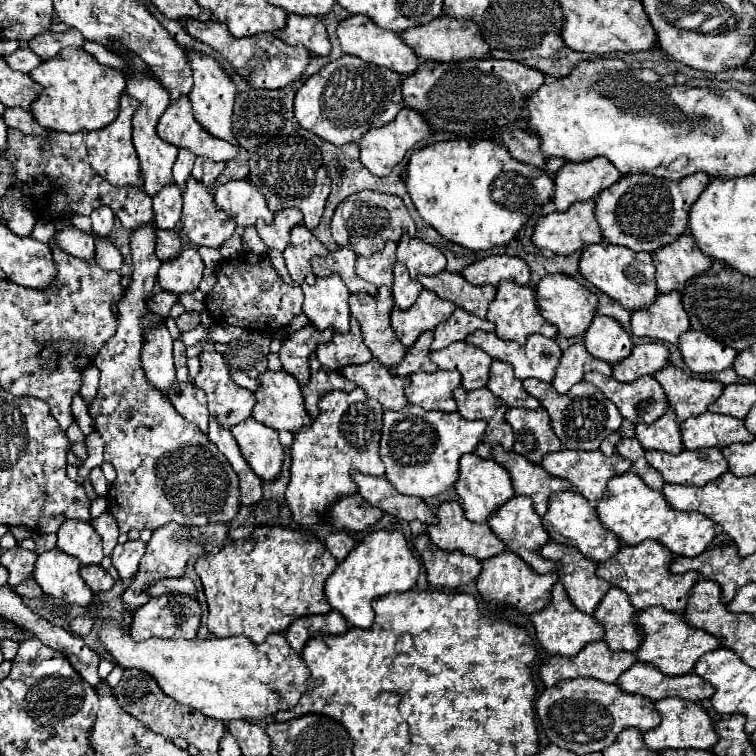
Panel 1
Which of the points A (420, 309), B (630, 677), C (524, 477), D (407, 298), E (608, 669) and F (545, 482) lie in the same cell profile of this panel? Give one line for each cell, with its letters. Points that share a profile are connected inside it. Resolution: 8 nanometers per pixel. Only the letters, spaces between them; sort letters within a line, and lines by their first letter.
A
B
C F
D
E

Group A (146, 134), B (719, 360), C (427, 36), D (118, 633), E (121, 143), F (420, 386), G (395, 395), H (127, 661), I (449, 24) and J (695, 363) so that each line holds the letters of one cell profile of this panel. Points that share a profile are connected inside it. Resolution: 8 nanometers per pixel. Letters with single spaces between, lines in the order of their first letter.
A
B J
C I
D H
E
F
G

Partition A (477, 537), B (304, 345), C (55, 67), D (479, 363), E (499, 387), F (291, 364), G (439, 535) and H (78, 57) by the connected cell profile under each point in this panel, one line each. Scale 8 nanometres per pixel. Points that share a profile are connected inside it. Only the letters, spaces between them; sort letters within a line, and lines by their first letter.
A G
B F
C H
D
E

